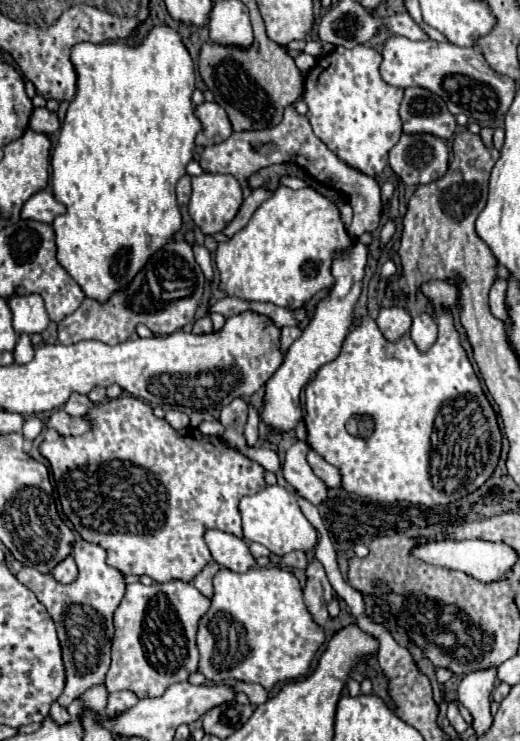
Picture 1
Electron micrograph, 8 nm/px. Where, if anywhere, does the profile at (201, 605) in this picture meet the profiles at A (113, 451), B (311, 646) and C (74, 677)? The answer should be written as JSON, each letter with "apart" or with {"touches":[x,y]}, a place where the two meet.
{"A":{"touches":[173,579]},"B":{"touches":[196,633]},"C":{"touches":[114,635]}}

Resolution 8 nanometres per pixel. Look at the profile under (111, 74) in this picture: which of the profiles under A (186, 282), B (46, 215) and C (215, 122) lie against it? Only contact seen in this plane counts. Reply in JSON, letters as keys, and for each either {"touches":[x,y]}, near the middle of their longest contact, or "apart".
{"A":{"touches":[131,278]},"B":{"touches":[61,203]},"C":{"touches":[200,129]}}

